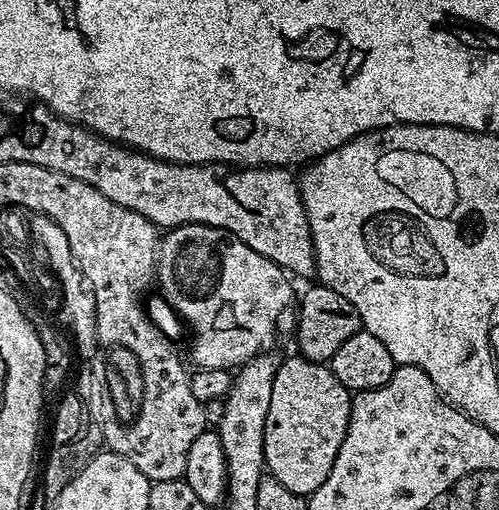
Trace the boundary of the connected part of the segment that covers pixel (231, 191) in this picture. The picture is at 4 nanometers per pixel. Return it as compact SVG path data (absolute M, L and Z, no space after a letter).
M47 116L46 126L39 128L36 133L36 152L30 156L29 163L39 165L40 167L48 167L52 171L60 171L64 175L72 175L72 179L80 179L84 183L88 183L92 187L96 187L96 191L100 191L100 195L104 195L108 199L112 199L112 203L116 203L119 207L128 207L132 211L136 211L140 215L144 215L144 219L151 221L155 227L161 227L163 230L169 231L175 229L178 225L211 225L217 229L224 229L234 237L240 238L245 245L252 247L252 251L256 251L260 255L264 255L272 263L276 263L285 269L287 274L298 277L313 278L316 273L314 264L314 240L310 234L310 224L306 218L306 208L302 202L302 190L296 177L293 177L291 170L286 167L234 167L230 168L221 163L212 165L175 165L173 161L160 161L156 157L147 157L146 154L137 152L129 147L123 147L121 144L108 141L105 137L100 137L96 133L91 133L89 129L75 125L65 119L59 119L57 116Z

